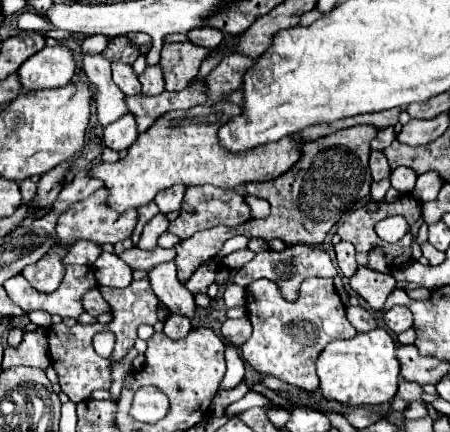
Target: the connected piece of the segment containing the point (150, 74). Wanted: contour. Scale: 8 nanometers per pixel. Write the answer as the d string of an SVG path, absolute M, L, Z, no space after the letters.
M155 64L155 66L149 66L145 68L145 72L139 76L139 82L143 84L143 94L149 94L149 96L155 96L155 94L161 94L165 90L165 84L163 84L163 78L161 78L161 66Z

